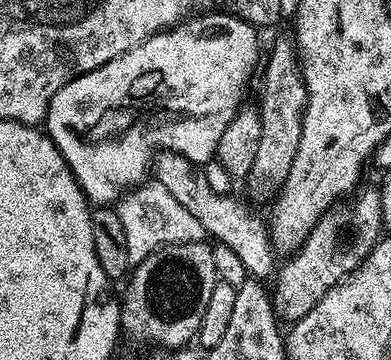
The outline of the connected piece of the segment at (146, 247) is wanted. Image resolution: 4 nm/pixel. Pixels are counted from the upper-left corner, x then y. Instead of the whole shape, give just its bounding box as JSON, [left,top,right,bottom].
[115,178,206,265]

